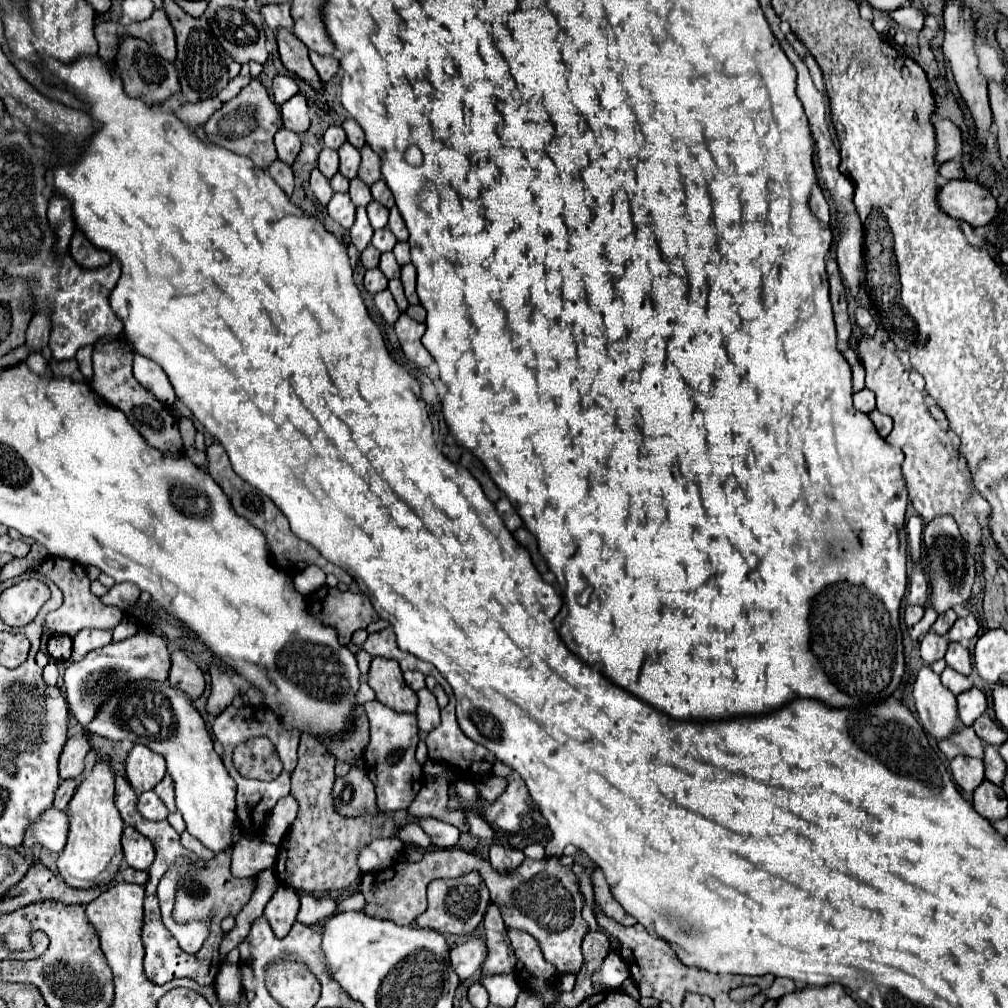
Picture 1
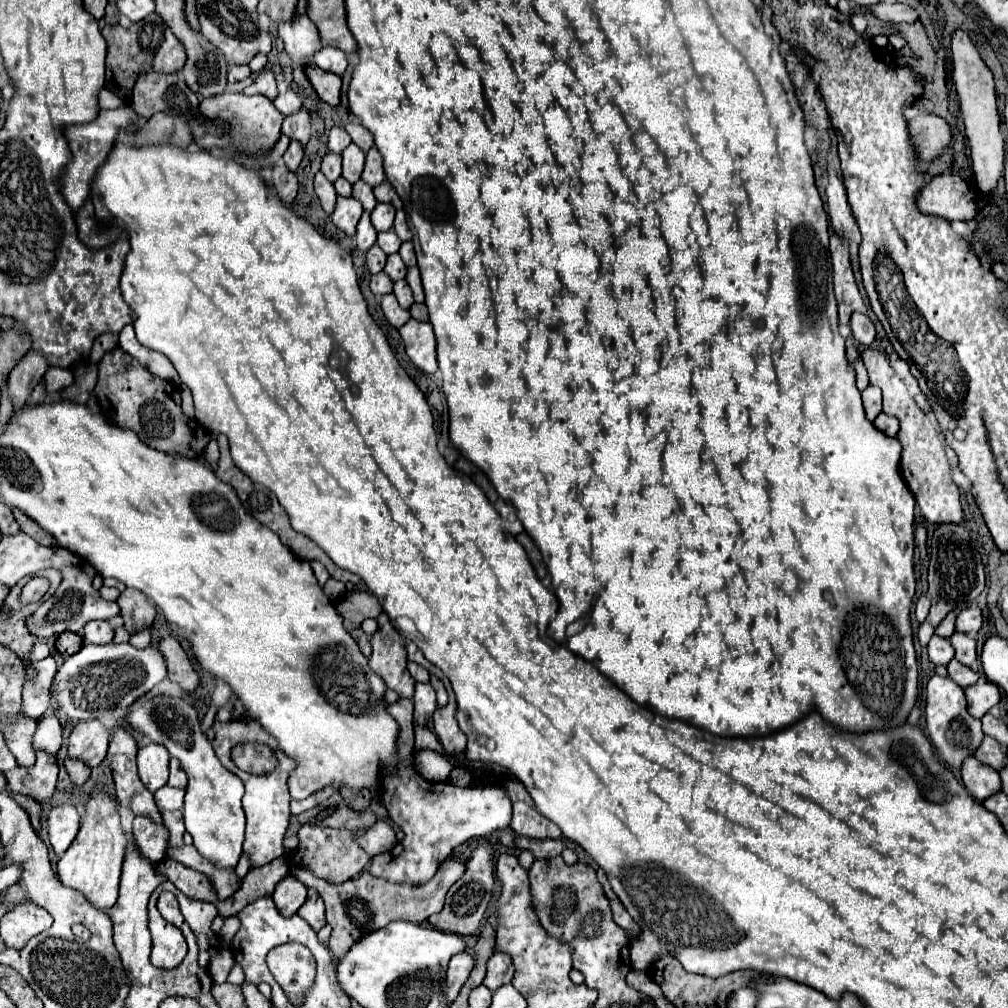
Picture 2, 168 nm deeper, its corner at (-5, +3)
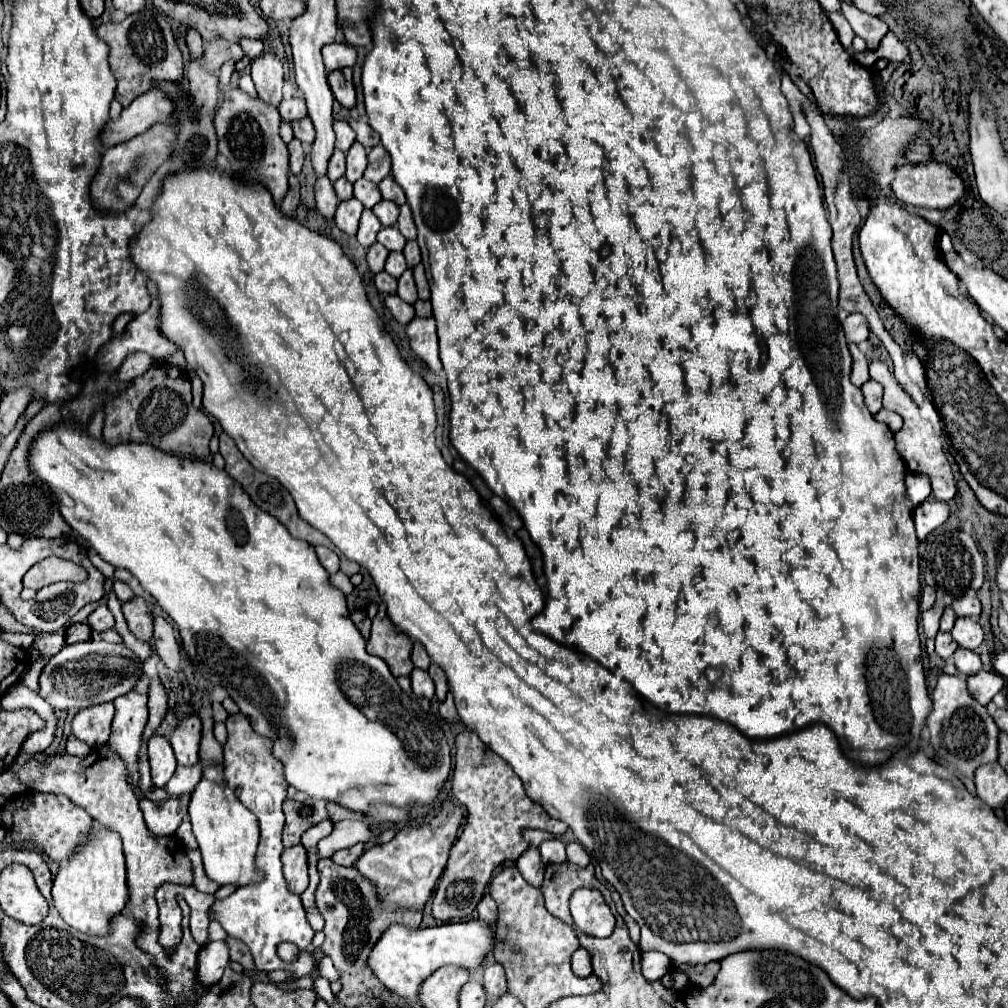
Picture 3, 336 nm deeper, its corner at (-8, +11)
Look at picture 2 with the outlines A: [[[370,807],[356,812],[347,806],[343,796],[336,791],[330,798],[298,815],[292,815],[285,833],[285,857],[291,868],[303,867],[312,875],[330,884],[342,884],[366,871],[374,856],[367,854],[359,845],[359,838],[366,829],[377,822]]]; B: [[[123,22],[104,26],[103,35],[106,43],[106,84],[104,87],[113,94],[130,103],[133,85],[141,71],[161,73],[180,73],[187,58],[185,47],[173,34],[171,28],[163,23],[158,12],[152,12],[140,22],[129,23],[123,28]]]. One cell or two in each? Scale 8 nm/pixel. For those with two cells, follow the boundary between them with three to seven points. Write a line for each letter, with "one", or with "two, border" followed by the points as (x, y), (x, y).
A: two, border (365, 829), (335, 828), (320, 824), (304, 823), (297, 830), (297, 845), (285, 854)
B: one

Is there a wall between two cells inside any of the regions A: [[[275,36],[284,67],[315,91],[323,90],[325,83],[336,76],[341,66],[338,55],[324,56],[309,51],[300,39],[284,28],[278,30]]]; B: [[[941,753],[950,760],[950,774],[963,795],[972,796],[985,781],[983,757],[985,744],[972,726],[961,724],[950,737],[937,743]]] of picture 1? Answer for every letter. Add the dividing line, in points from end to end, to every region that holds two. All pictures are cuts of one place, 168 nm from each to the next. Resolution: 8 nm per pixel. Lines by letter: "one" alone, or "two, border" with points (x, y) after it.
A: two, border (310, 51), (308, 53), (309, 61), (324, 84)
B: two, border (950, 760), (959, 754), (982, 760)

